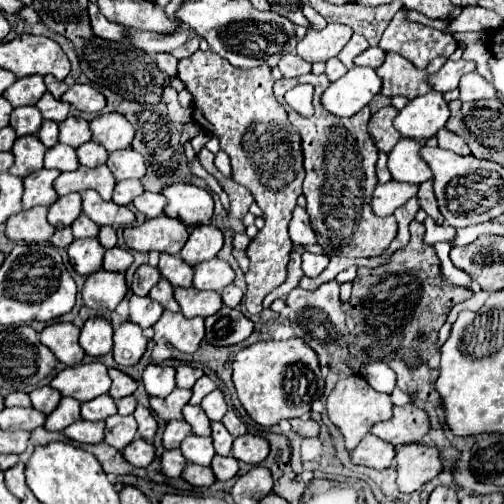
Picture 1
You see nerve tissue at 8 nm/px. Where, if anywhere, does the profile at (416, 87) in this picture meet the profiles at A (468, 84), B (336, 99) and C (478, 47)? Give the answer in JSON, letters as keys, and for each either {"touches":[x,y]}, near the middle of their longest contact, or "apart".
{"A":"apart","B":{"touches":[381,80]},"C":"apart"}

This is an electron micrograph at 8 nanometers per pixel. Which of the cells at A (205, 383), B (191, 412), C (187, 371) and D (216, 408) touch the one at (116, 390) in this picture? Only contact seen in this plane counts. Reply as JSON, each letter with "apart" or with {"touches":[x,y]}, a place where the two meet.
{"A":"apart","B":"apart","C":"apart","D":"apart"}

